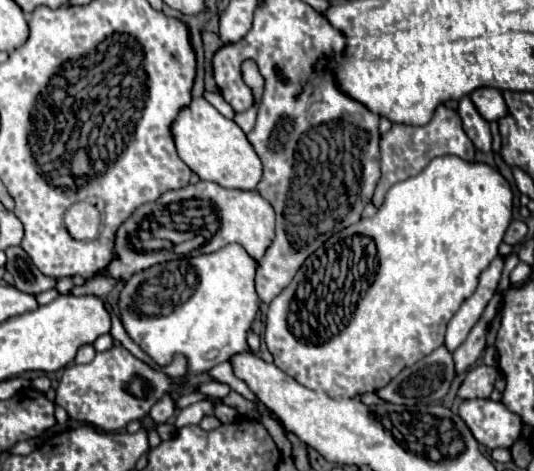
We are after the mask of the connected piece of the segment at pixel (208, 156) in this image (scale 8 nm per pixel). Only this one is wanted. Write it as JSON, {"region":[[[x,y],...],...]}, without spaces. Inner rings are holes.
{"region":[[[191,98],[189,106],[183,106],[179,110],[169,130],[177,146],[179,158],[201,180],[211,180],[225,188],[255,190],[261,178],[261,160],[257,158],[245,132],[233,120],[221,116],[205,98]]]}

